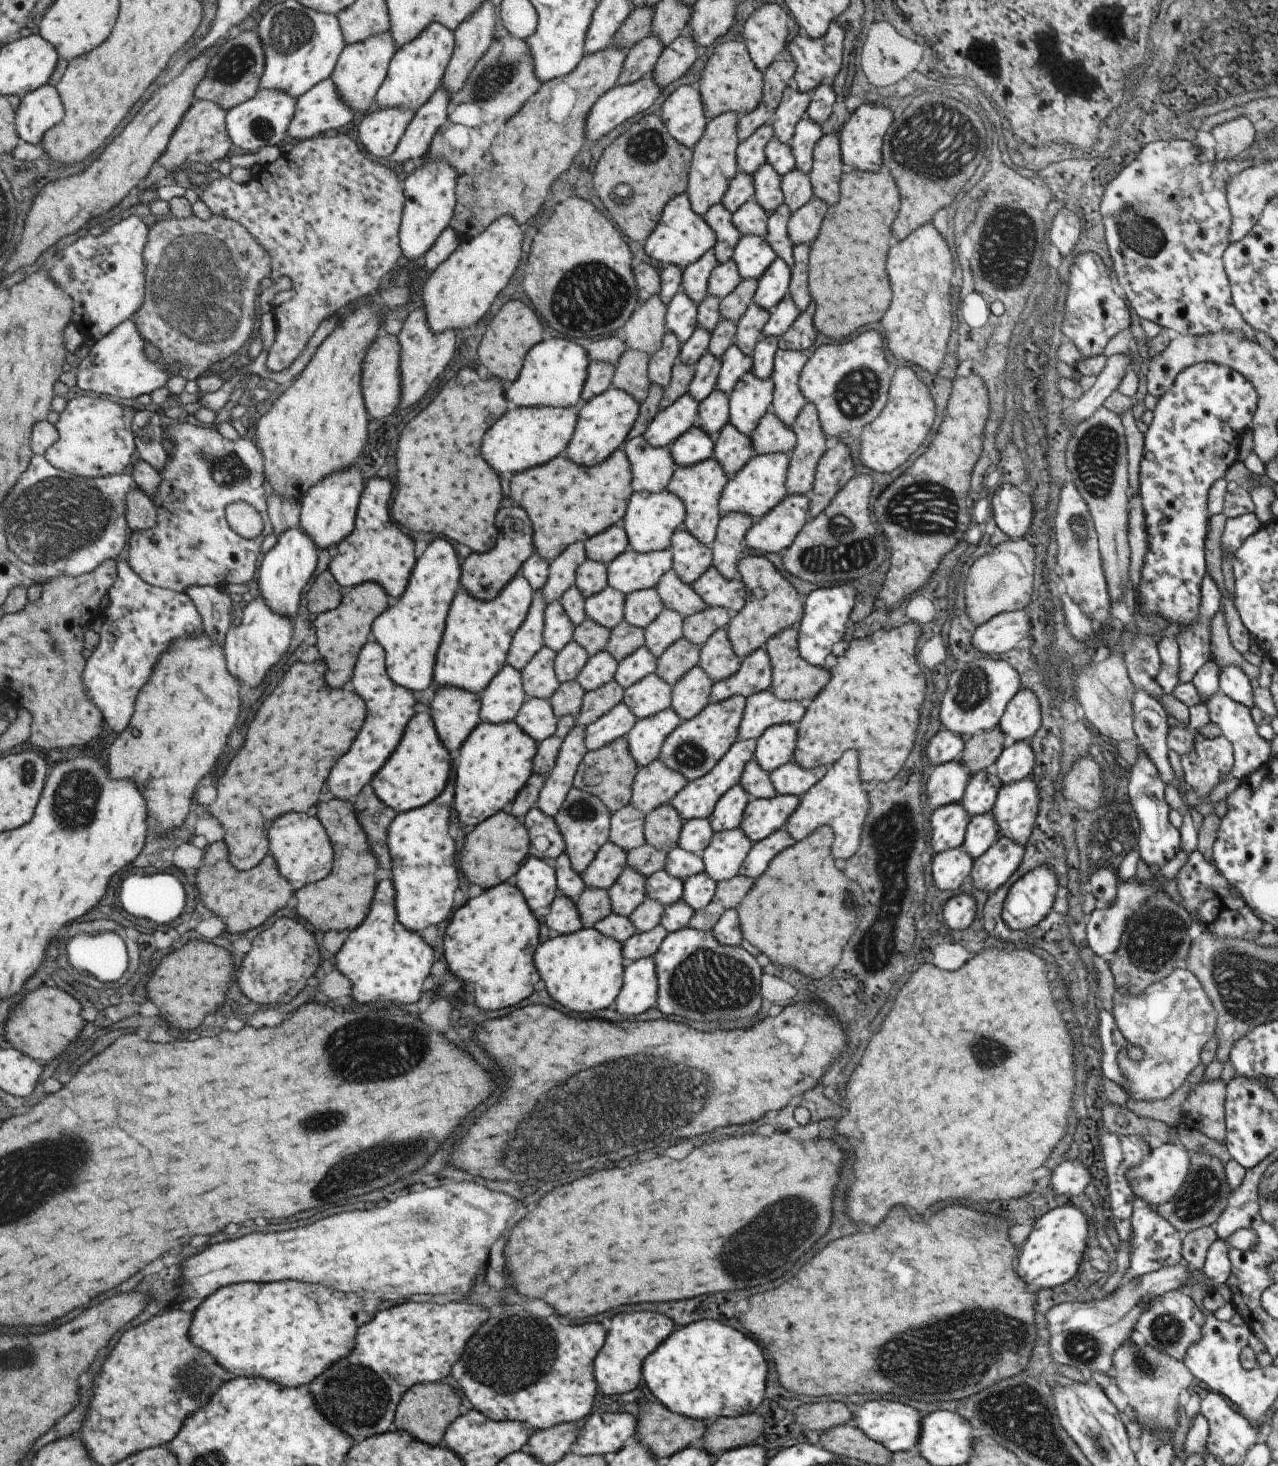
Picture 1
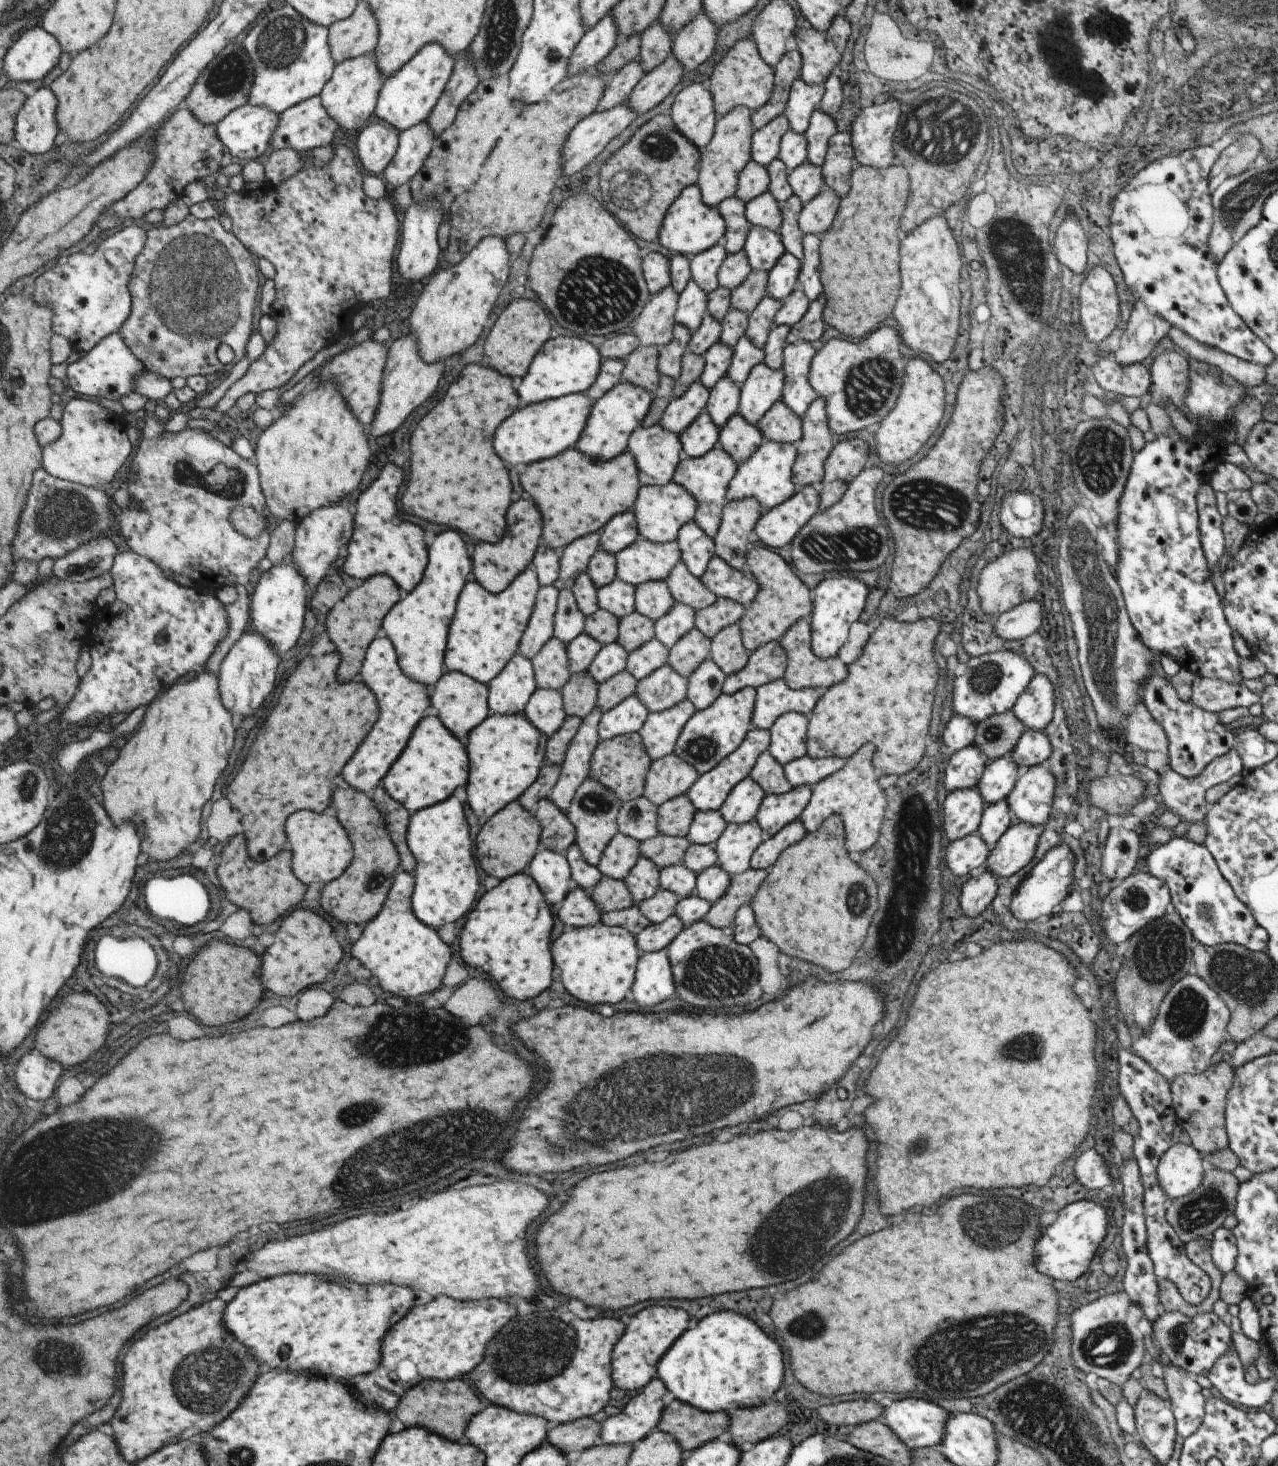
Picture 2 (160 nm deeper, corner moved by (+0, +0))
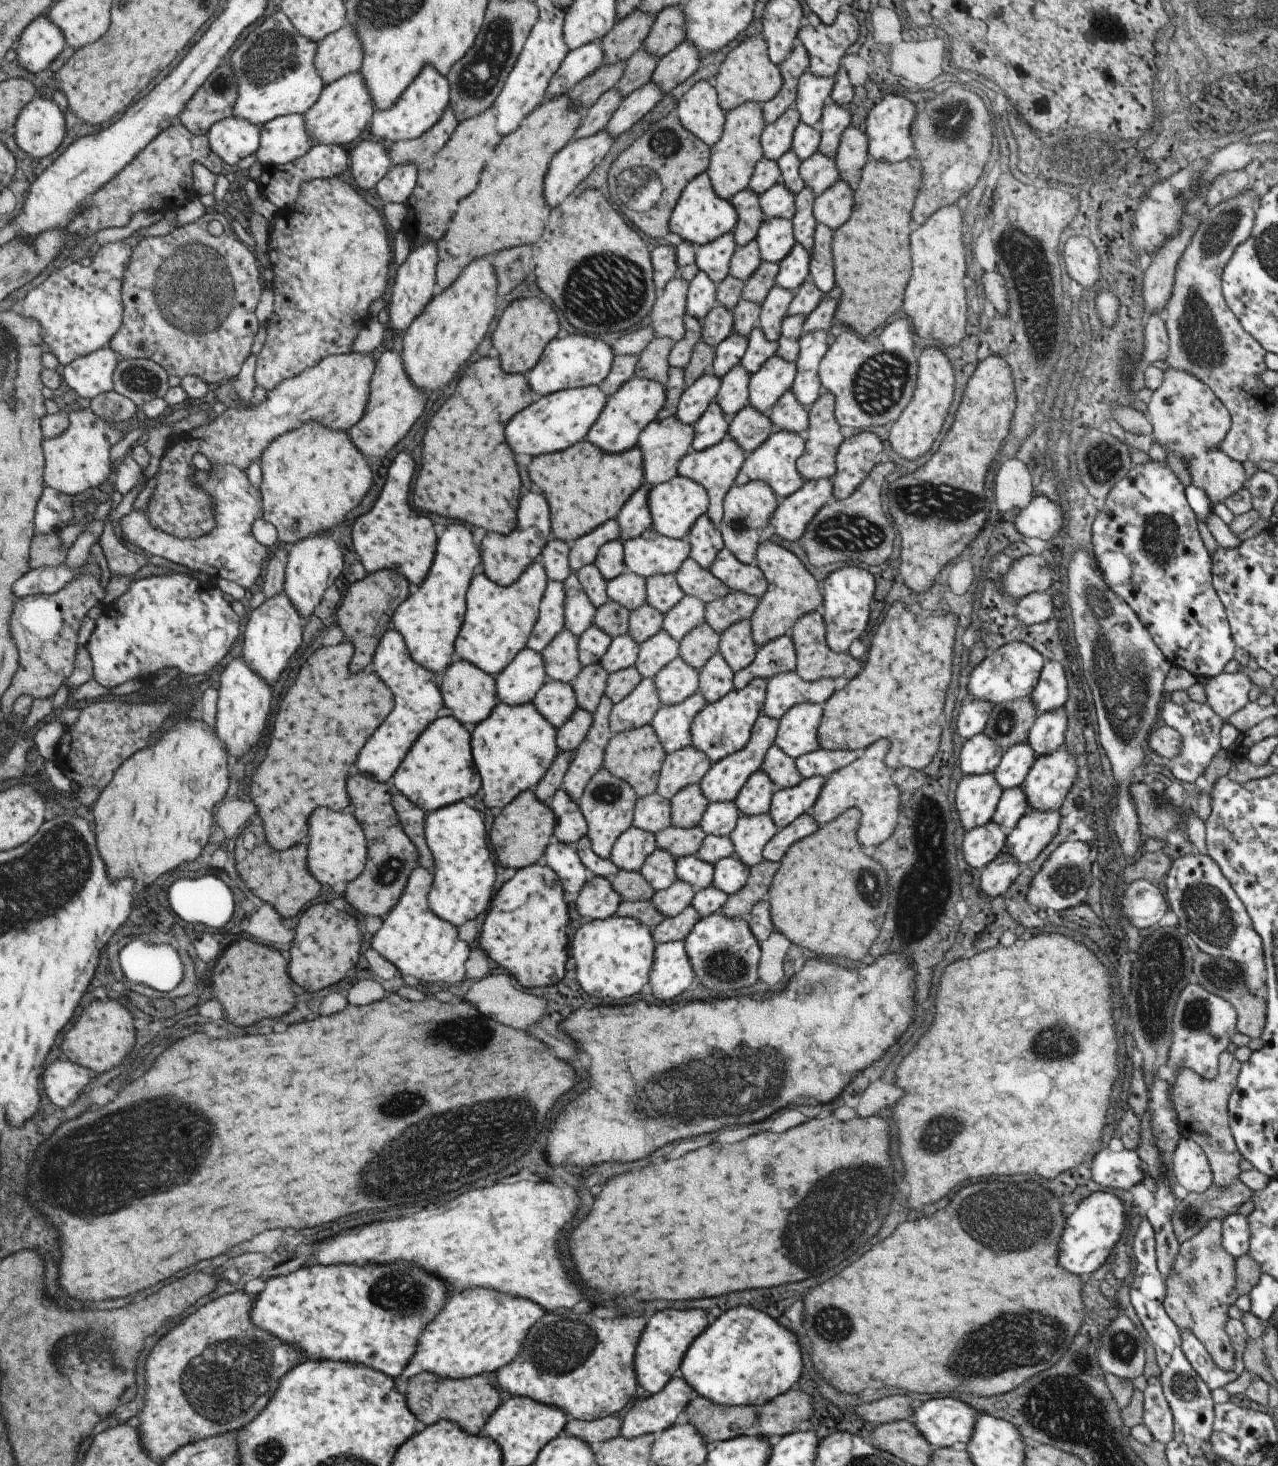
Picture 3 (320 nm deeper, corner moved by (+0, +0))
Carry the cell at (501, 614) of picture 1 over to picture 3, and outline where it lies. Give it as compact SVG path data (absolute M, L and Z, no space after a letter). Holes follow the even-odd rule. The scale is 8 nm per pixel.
M538 559L509 586L495 584L481 572L474 574L466 590L464 619L454 640L455 658L470 662L492 677L503 670L526 646L548 582Z

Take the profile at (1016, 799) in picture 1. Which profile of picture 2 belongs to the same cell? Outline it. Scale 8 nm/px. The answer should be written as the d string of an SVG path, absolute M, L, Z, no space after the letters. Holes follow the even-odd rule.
M1047 760L1023 769L1005 798L1014 822L1043 825L1050 817L1055 789Z

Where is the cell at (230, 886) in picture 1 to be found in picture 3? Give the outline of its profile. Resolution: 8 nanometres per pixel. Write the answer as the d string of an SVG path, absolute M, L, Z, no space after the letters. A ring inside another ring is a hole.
M248 823L237 836L235 844L235 869L239 877L247 884L247 887L266 903L275 905L275 908L284 916L284 918L293 918L297 916L307 904L311 904L317 894L319 894L319 881L308 865L308 842L296 844L287 850L280 851L272 847L272 844L266 837L266 828L261 824Z

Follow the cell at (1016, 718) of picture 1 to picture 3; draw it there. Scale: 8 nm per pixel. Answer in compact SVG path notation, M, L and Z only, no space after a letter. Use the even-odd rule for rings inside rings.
M1056 660L1044 661L1037 684L1029 696L1037 714L1063 707L1067 698L1067 680L1063 669Z

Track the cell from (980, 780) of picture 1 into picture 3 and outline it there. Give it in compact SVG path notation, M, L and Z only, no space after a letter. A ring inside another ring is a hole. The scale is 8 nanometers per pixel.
M1026 740L1014 744L1004 750L1003 756L994 768L995 780L1002 790L1019 786L1029 772L1033 761L1034 750L1031 750Z

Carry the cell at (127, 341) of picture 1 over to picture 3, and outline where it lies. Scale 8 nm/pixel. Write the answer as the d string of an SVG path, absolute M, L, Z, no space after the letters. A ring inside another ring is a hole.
M107 346L79 357L60 371L68 386L78 396L92 401L114 390L114 374L119 361L121 358L118 352Z

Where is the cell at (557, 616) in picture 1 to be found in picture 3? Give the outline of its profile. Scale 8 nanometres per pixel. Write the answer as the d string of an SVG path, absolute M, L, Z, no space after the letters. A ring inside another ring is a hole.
M573 572L562 583L564 627L578 637L592 624L596 607L583 592L581 584Z

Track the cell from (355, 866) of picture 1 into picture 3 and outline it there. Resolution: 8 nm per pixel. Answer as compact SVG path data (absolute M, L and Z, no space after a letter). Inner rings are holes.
M361 774L349 776L349 800L353 804L353 815L361 826L365 826L364 834L369 834L369 866L364 866L365 874L361 874L361 878L348 882L343 897L364 915L382 917L388 913L397 904L411 871L419 866L417 849L399 824L391 795L385 783Z

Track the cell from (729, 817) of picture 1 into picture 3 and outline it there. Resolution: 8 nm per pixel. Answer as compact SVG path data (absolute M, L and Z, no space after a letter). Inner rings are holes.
M763 770L755 771L739 789L734 805L741 815L760 815L768 812L777 786Z

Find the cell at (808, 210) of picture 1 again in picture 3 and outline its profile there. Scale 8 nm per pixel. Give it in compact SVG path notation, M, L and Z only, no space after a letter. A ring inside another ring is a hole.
M837 179L814 198L812 215L816 222L828 226L832 232L839 228L849 218L853 206L853 193L845 181Z

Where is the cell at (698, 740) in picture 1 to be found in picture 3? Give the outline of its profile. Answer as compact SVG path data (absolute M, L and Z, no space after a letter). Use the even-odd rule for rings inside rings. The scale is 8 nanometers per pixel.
M762 678L753 679L743 688L733 688L724 697L707 703L701 710L698 710L690 726L689 745L705 753L712 763L741 750L750 738L755 719L761 713L766 693L766 681Z

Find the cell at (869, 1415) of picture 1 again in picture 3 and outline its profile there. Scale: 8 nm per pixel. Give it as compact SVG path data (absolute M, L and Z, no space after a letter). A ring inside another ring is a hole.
M946 1397L923 1401L921 1406L914 1408L911 1422L933 1448L950 1447L951 1444L957 1444L957 1442L965 1444L970 1439L974 1422L979 1414L981 1413L967 1405L967 1403Z

